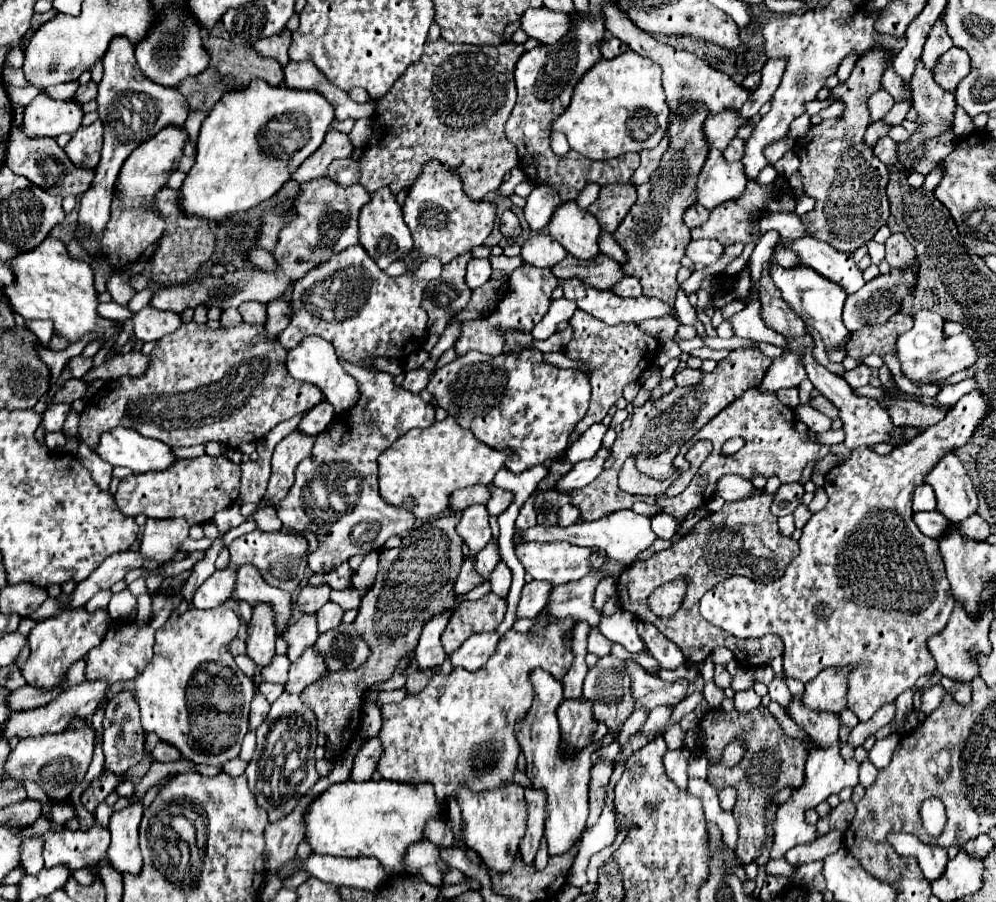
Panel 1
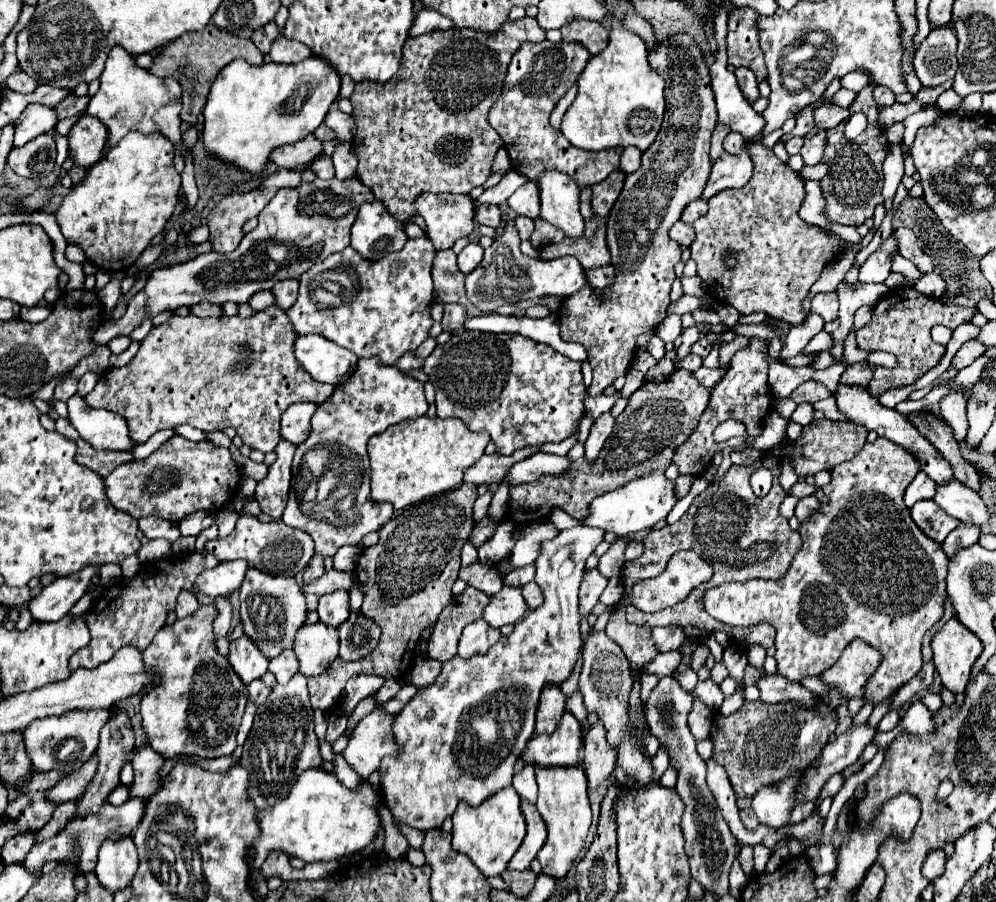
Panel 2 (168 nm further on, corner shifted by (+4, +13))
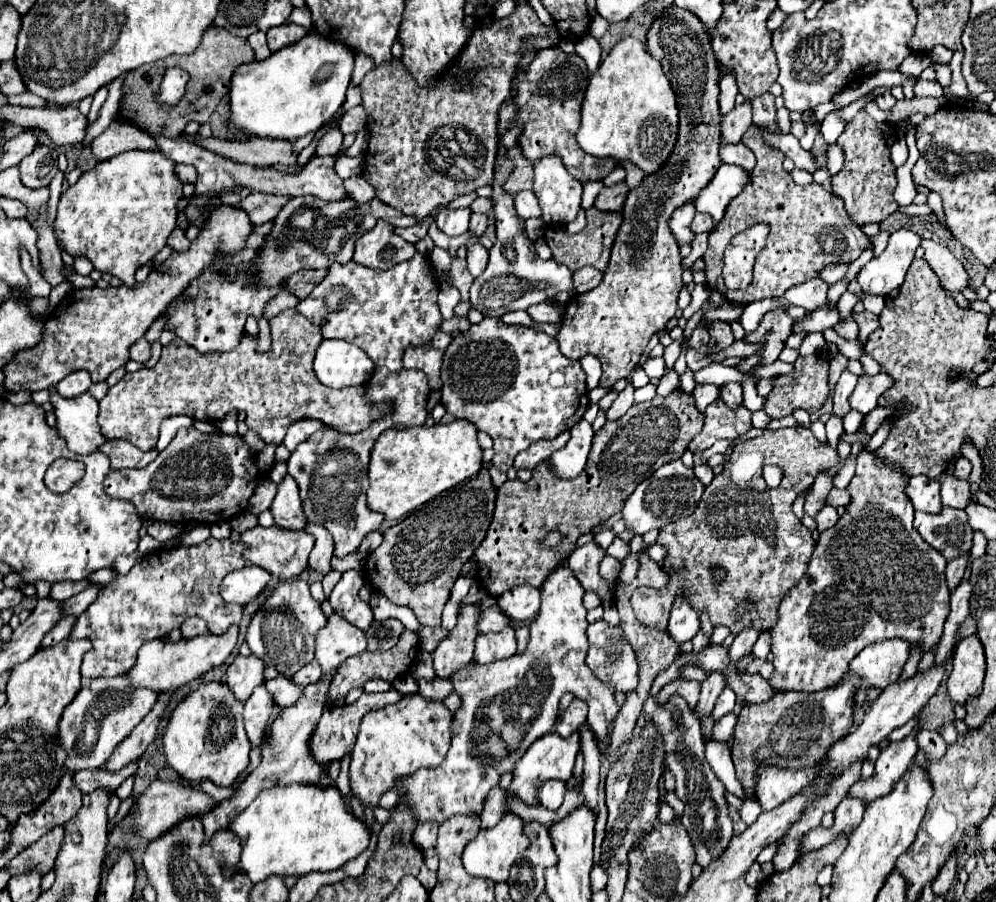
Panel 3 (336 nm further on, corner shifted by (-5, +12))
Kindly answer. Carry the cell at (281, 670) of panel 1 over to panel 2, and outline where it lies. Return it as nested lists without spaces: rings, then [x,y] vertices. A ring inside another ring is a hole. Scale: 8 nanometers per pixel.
[[[285,650],[277,658],[273,658],[269,662],[269,672],[275,674],[279,684],[287,684],[299,672],[299,668],[297,668],[297,656],[293,654],[293,650]]]

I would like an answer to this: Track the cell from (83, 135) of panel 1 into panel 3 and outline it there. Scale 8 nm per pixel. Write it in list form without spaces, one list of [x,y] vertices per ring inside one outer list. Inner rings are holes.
[[[114,121],[102,135],[98,135],[92,141],[92,153],[98,161],[106,161],[130,149],[158,149],[158,147],[154,145],[154,139],[146,131],[122,121]]]

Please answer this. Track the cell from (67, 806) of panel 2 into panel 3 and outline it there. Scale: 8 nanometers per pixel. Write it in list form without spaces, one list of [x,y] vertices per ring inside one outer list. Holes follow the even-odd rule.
[[[56,827],[44,837],[40,837],[34,845],[26,847],[22,853],[18,853],[10,863],[10,873],[22,873],[22,869],[42,869],[42,875],[48,873],[54,867],[54,859],[60,851],[64,839],[64,827]]]

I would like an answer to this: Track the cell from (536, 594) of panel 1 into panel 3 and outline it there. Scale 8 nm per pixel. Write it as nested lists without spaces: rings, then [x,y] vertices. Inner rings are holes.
[[[496,603],[496,605],[486,607],[482,611],[482,617],[478,621],[478,631],[480,633],[498,633],[498,631],[504,631],[510,625],[512,625],[512,619]]]

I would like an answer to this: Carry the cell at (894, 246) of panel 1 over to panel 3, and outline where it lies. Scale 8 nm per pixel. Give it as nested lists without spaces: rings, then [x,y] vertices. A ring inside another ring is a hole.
[[[922,239],[920,247],[924,249],[924,259],[938,275],[940,285],[948,291],[962,291],[968,285],[968,275],[962,263],[942,245],[930,239]]]

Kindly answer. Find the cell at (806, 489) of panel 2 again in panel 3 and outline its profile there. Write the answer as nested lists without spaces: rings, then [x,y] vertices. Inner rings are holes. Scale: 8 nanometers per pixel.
[[[832,489],[826,497],[826,505],[830,507],[846,507],[850,503],[850,493],[846,489]]]

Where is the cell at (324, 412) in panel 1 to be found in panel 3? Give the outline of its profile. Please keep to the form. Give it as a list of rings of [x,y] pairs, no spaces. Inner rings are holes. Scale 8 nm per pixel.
[[[298,419],[298,421],[294,421],[290,425],[286,437],[284,437],[284,447],[288,451],[294,451],[302,441],[306,441],[306,437],[310,437],[320,427],[322,427],[322,421],[318,421],[318,419]]]

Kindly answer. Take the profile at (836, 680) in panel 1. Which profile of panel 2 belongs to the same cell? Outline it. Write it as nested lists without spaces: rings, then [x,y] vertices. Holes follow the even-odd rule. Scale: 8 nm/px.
[[[857,638],[843,650],[837,664],[821,674],[821,678],[833,684],[835,690],[841,692],[847,700],[863,698],[865,684],[877,670],[877,664],[881,664],[881,654]]]

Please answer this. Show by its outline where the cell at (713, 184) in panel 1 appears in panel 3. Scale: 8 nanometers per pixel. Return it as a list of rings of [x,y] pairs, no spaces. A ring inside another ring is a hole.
[[[750,103],[736,105],[724,119],[722,119],[722,143],[738,143],[742,135],[748,131],[752,125],[752,113],[750,113]]]

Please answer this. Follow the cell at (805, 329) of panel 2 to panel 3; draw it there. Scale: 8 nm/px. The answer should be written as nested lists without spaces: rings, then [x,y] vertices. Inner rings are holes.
[[[818,309],[814,313],[808,313],[806,317],[798,319],[792,325],[794,333],[822,333],[828,327],[834,327],[838,323],[838,311],[836,309]]]

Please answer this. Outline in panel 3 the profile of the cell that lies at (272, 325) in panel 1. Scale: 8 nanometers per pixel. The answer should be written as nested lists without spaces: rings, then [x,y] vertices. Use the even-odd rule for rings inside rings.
[[[300,269],[286,281],[286,289],[302,301],[302,297],[310,295],[314,285],[318,285],[322,275],[326,275],[326,269]]]

